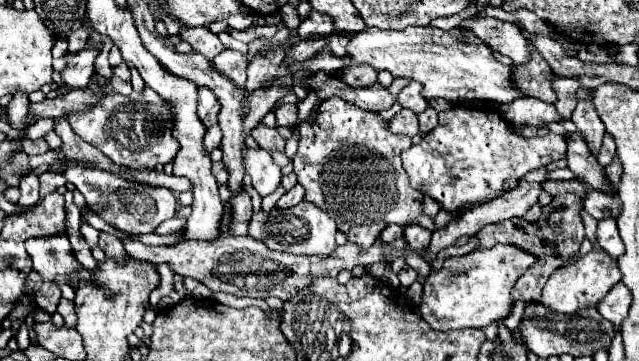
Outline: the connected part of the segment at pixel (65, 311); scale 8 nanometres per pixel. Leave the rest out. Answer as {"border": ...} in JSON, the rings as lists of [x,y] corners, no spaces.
{"border":[[[61,299],[61,303],[57,305],[57,311],[59,311],[61,317],[65,319],[65,325],[67,325],[67,327],[73,327],[73,325],[75,325],[77,315],[75,315],[75,309],[73,309],[73,301]]]}

